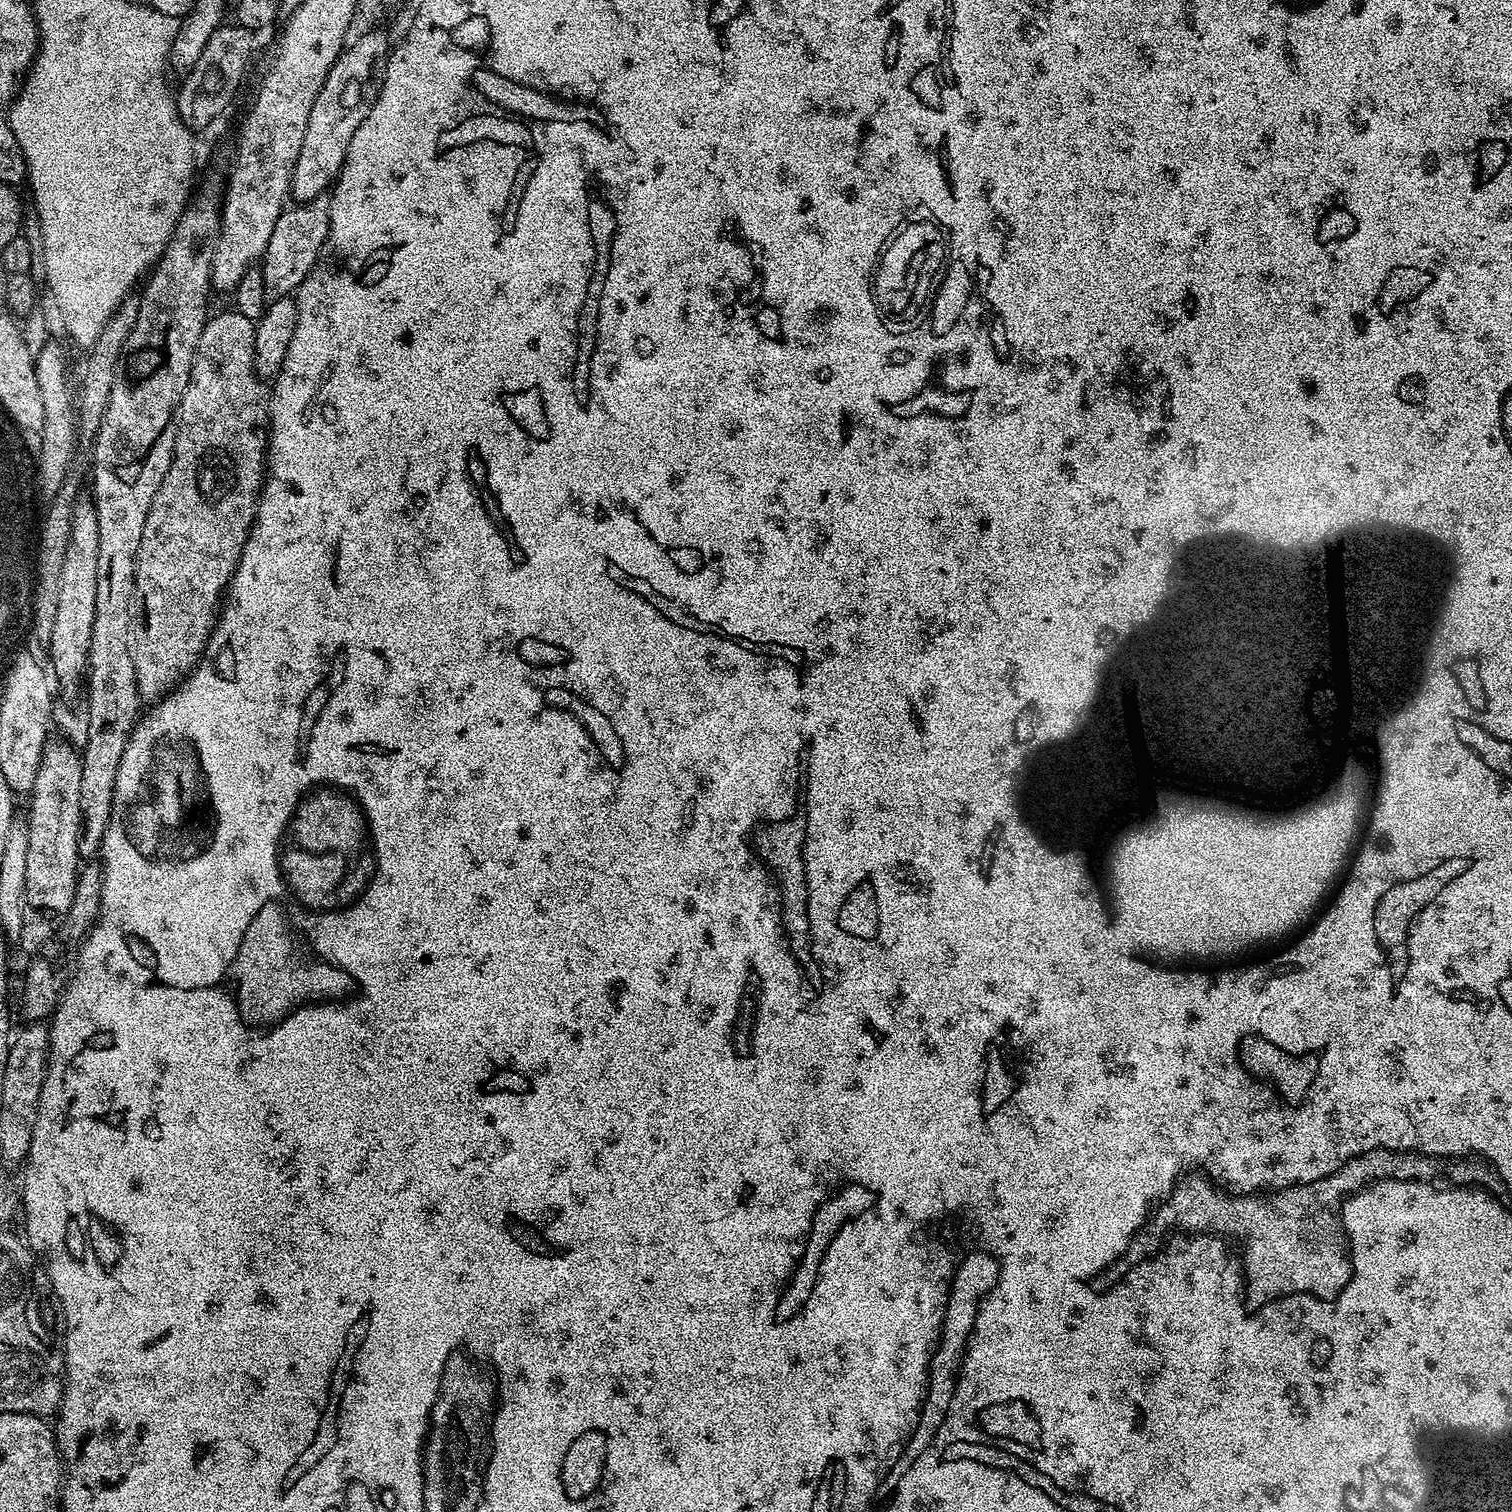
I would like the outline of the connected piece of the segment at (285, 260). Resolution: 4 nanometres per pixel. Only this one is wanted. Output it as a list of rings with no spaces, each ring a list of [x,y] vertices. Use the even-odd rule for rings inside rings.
[[[327,195],[313,200],[293,203],[274,222],[274,234],[262,257],[265,290],[272,300],[291,297],[305,278],[317,267],[320,251],[328,244],[330,228],[330,199]],[[293,207],[293,208],[292,208]]]

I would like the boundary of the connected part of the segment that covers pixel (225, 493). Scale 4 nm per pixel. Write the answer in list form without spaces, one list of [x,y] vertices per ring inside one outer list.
[[[238,311],[220,312],[209,315],[204,321],[204,329],[198,338],[198,346],[194,350],[194,362],[190,370],[190,382],[182,394],[180,404],[176,408],[174,421],[174,439],[172,442],[172,461],[170,470],[166,470],[166,478],[162,478],[162,486],[158,486],[158,494],[154,494],[154,502],[150,502],[150,510],[146,514],[146,526],[142,526],[142,542],[136,555],[136,595],[132,613],[132,657],[134,658],[134,678],[138,686],[141,701],[159,702],[191,673],[200,663],[204,647],[216,627],[218,613],[222,608],[228,585],[232,583],[232,575],[240,561],[242,550],[246,546],[246,538],[250,534],[252,524],[256,521],[256,504],[260,500],[260,489],[264,486],[266,461],[268,458],[268,417],[270,415],[270,388],[261,377],[256,375],[254,366],[254,334],[256,325]]]

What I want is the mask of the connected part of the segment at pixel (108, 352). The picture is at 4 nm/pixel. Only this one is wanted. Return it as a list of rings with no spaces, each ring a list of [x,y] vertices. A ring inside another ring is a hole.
[[[139,299],[123,300],[119,310],[110,318],[98,334],[98,342],[87,353],[88,361],[84,364],[84,385],[78,388],[78,436],[81,441],[95,441],[102,418],[106,414],[106,406],[110,402],[110,390],[114,390],[116,381],[121,375],[120,355],[125,355],[128,335],[138,318]]]

